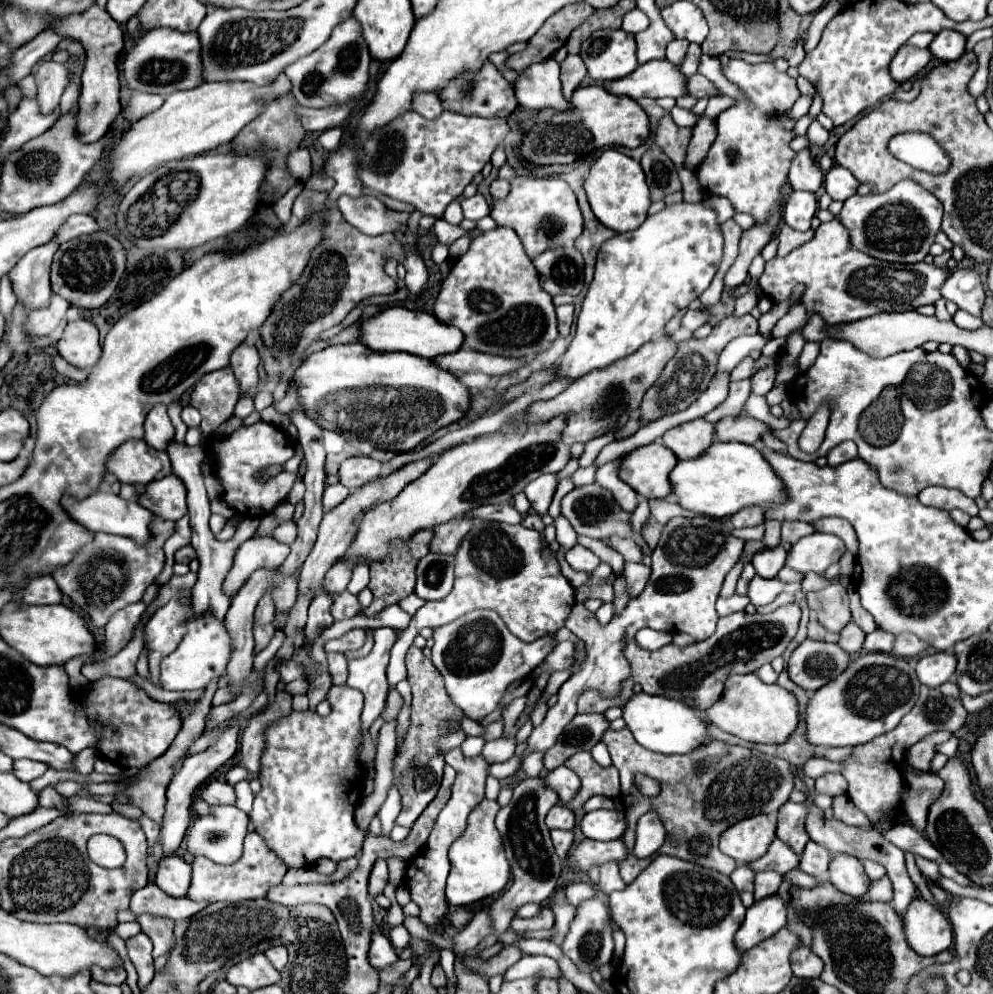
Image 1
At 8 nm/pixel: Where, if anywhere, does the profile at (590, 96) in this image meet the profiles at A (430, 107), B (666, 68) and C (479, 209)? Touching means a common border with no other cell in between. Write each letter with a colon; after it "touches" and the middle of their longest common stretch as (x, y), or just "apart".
A: apart
B: touches (619, 94)
C: apart

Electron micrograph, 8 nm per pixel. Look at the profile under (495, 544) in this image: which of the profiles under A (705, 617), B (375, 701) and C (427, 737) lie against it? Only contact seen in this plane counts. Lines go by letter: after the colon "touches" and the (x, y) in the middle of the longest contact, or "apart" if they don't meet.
A: touches (569, 614)
B: touches (388, 663)
C: touches (404, 661)

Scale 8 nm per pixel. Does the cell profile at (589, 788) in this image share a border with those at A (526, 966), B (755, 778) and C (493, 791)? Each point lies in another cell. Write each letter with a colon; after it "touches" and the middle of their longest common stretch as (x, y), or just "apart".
A: apart
B: touches (618, 778)
C: apart

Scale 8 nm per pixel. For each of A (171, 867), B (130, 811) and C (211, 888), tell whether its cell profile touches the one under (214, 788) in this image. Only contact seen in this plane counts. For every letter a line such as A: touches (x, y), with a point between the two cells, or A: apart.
A: apart
B: apart
C: apart

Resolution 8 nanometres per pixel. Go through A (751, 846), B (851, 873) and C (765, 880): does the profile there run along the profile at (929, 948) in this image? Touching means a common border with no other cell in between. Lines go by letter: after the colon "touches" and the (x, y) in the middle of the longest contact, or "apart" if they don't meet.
A: apart
B: apart
C: apart

